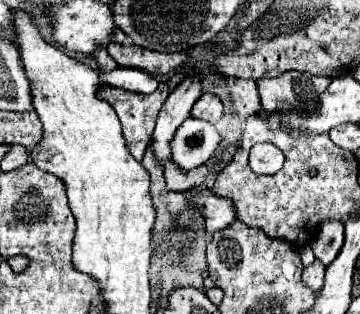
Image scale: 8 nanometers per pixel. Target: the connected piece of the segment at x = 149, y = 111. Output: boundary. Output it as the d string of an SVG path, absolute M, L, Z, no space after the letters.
M162 81L162 83L158 85L158 89L156 89L154 93L150 93L150 95L132 93L132 91L118 89L118 87L110 87L110 85L100 85L100 87L98 87L98 99L108 101L108 103L114 107L114 111L116 111L120 123L122 123L122 131L124 131L126 145L128 145L128 149L130 149L130 153L132 153L132 157L134 157L136 161L142 161L142 157L144 157L144 151L146 151L146 147L148 147L148 143L150 143L150 135L152 135L152 131L154 131L156 115L158 115L160 107L162 107L162 103L166 101L168 95L170 95L170 87L168 87L166 81Z

